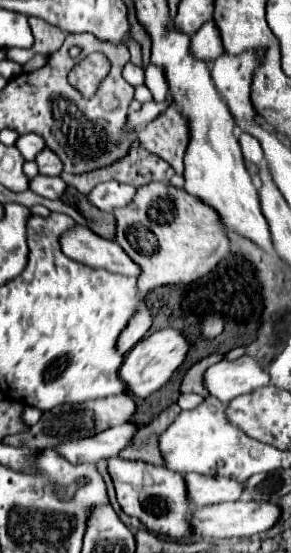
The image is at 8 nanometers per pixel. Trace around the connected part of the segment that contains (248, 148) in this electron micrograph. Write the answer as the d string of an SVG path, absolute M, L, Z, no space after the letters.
M241 134L241 136L239 136L239 144L241 144L243 156L245 156L247 162L253 162L253 164L261 164L261 162L263 162L261 144L259 144L259 140L255 140L251 134Z

